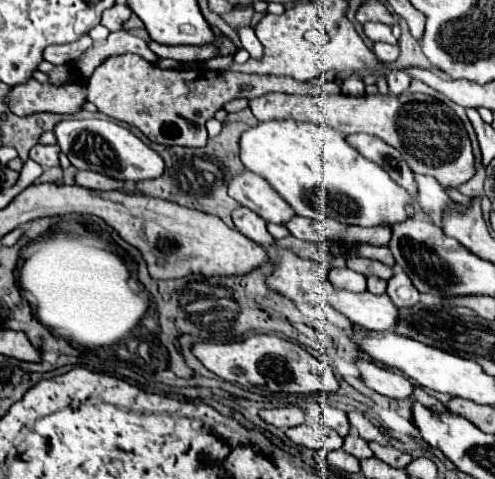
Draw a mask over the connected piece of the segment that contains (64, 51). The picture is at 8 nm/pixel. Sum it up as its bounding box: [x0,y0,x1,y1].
[44,34,92,66]

